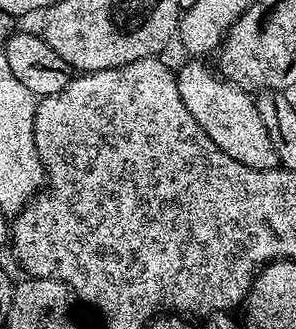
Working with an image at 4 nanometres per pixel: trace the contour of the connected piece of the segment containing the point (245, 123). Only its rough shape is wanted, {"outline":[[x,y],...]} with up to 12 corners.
{"outline":[[203,61],[178,68],[181,99],[233,161],[279,158],[252,92]]}

